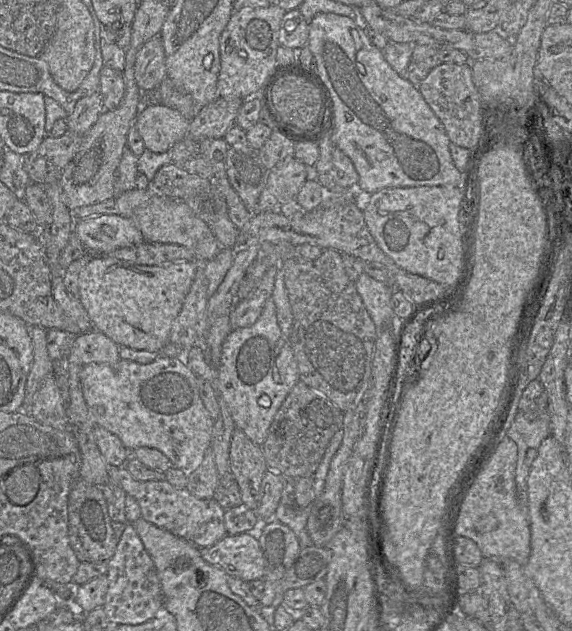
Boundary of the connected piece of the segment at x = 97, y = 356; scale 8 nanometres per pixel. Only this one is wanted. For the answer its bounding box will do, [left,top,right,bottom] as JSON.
[67,330,121,366]

